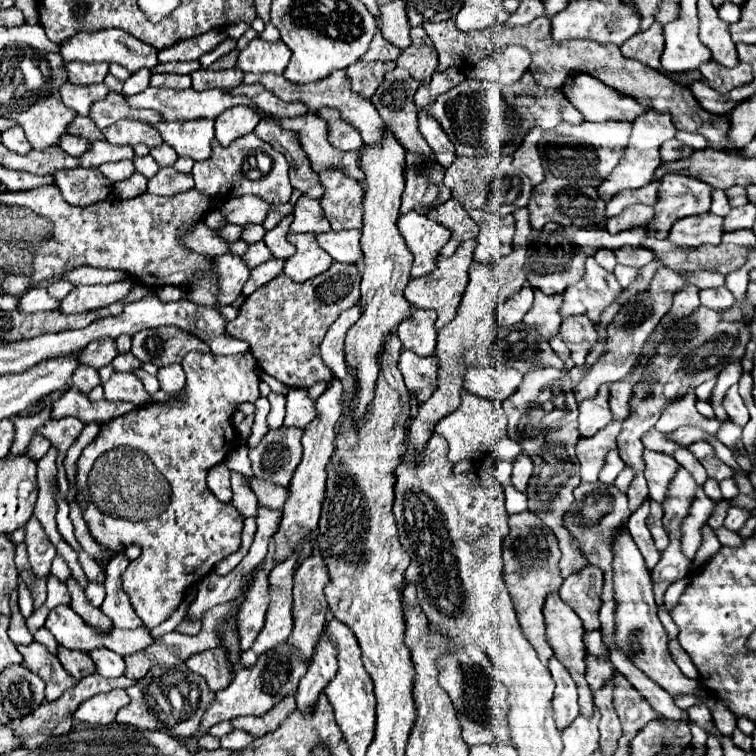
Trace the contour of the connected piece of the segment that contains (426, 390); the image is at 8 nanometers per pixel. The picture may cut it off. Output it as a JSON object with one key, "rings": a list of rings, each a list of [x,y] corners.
{"rings":[[[403,350],[399,358],[399,368],[405,378],[405,384],[419,402],[429,400],[429,396],[437,388],[437,370],[439,370],[439,360],[435,356],[421,358],[411,350]]]}

